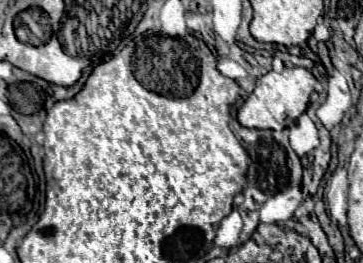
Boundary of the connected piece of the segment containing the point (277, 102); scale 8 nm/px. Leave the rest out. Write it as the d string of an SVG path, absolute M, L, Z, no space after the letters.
M285 68L283 72L267 72L257 80L255 90L245 100L245 104L239 108L237 120L247 128L265 128L265 130L283 130L293 120L297 120L309 104L309 96L313 94L313 86L317 84L315 76L307 68Z

